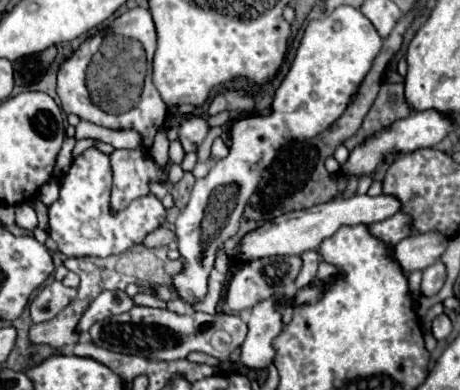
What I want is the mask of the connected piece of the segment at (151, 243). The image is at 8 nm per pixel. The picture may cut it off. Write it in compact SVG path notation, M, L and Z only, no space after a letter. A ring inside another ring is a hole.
M157 228L157 230L153 230L153 232L149 232L145 238L143 238L143 244L147 246L147 248L155 248L155 246L171 246L171 244L175 244L177 242L177 238L173 238L173 232L171 230L167 230L167 228Z

